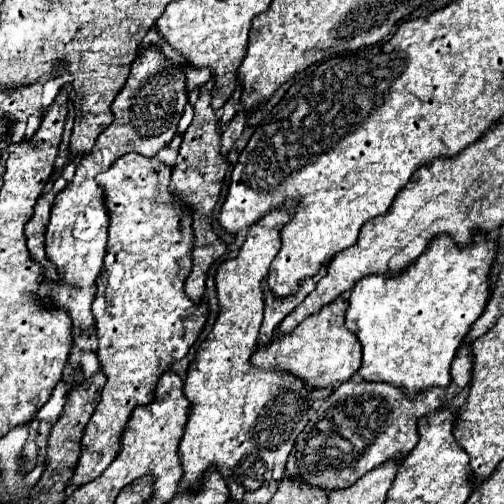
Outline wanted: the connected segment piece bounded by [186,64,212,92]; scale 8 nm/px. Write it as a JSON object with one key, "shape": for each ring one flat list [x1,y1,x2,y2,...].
{"shape":[[188,64,188,70,186,70,186,80,188,80,188,92,194,90,196,84,204,84,206,80,210,80,212,76,212,70,210,68,194,68]]}

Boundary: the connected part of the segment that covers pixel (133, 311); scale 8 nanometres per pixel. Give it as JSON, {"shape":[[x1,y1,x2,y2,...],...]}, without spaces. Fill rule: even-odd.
{"shape":[[136,152,120,156,108,172,96,176,98,186,106,192,110,228,92,314,100,340,98,358,108,382,84,430,82,454,70,480,72,486,98,478,112,464,132,410,154,400,158,378,188,354,208,320,206,302,192,302,184,292,184,282,192,268,194,218,188,204,170,194,170,176,172,166],[186,318,190,320,192,338,186,338]]}

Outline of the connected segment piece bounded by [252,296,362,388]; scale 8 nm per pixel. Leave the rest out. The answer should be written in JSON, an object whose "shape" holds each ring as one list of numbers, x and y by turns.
{"shape":[[338,296,320,312,306,318,302,324,298,324,290,334,278,334,274,332,268,346,262,346,254,352,252,364,258,368,282,368,288,372,294,372,310,384,310,388,324,388,324,386,338,386,352,378,354,372,358,372,362,364,362,346,358,338,354,338,354,332,344,328,348,300,344,296]]}

